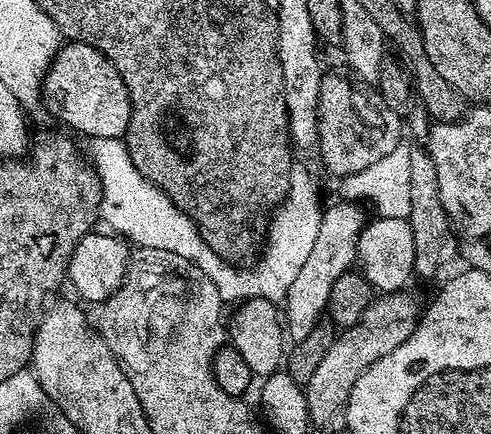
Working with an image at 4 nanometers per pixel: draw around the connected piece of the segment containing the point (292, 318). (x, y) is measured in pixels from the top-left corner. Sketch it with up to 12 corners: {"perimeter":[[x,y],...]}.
{"perimeter":[[347,201],[322,212],[314,248],[283,302],[290,342],[307,338],[335,279],[358,260],[367,217]]}

